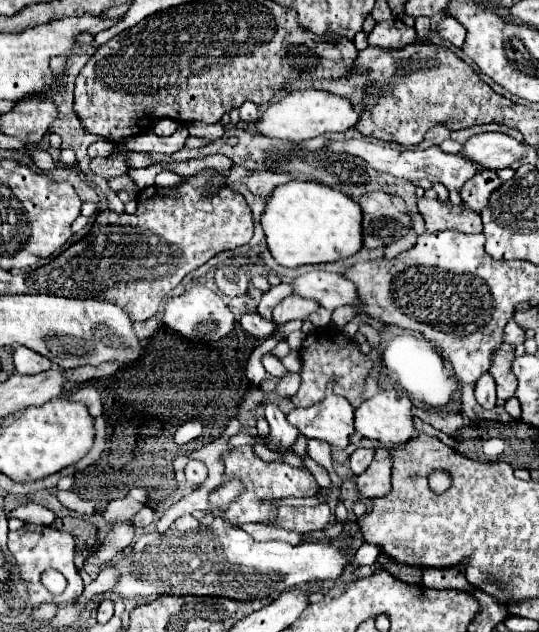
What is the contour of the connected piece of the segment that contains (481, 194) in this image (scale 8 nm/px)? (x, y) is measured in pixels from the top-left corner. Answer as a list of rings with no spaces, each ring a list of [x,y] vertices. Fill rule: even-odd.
[[[486,170],[486,172],[476,174],[474,178],[470,178],[464,184],[464,188],[460,190],[460,198],[468,208],[480,212],[480,210],[486,208],[490,194],[500,186],[502,186],[502,180],[496,176],[496,172]]]

